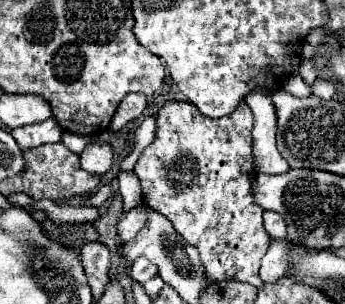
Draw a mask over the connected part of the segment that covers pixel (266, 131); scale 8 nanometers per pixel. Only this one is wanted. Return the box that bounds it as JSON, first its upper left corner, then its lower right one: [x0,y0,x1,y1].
[246,90,290,174]

